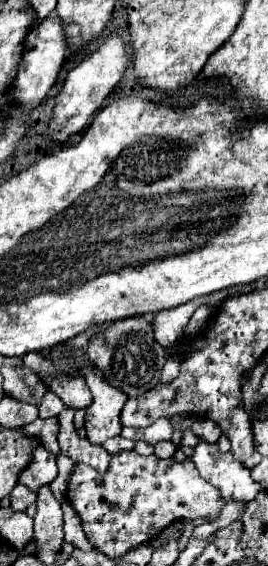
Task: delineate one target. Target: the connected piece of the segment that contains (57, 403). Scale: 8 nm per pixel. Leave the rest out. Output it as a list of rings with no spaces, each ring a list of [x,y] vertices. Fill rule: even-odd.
[[[48,390],[44,394],[44,398],[42,398],[42,402],[40,402],[38,408],[40,408],[40,418],[54,418],[54,416],[58,416],[62,412],[64,402],[54,392]]]

